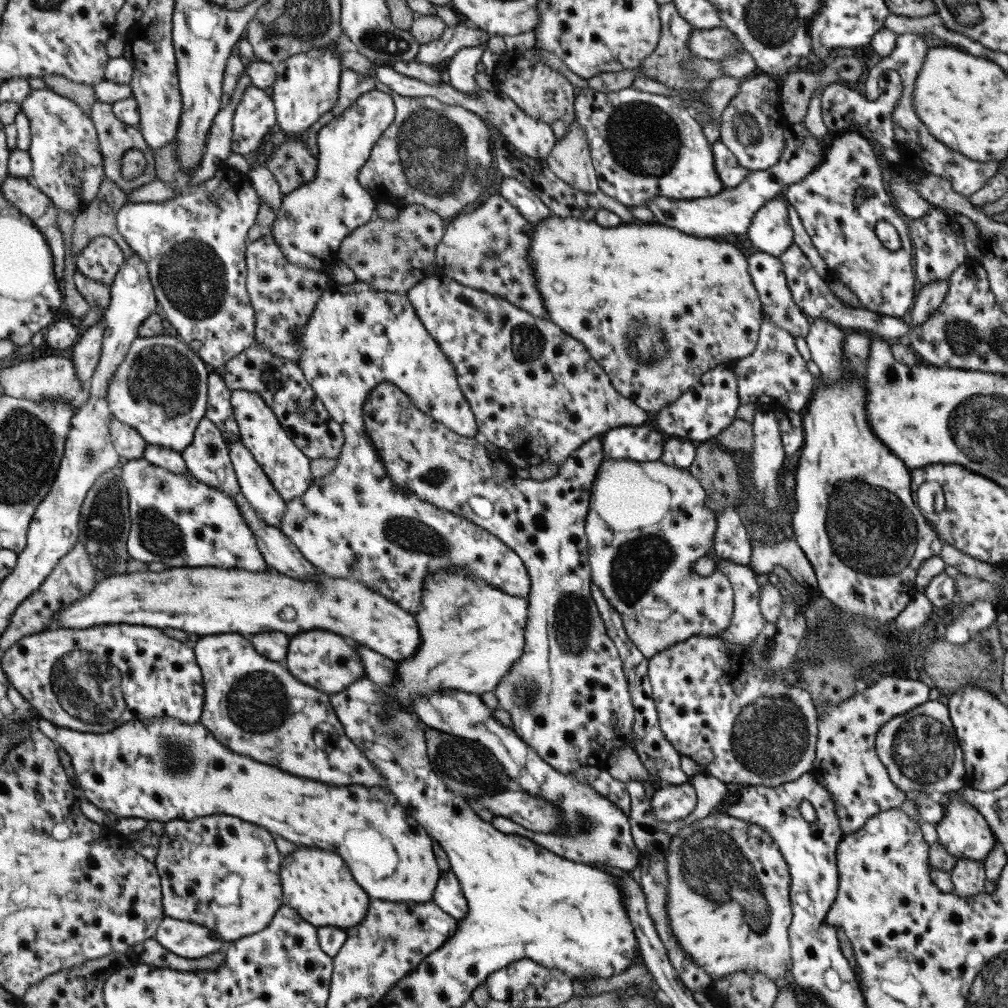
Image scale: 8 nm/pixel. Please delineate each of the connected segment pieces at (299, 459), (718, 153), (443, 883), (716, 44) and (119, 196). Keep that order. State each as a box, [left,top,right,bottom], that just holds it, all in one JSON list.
[[230,391,314,502],[711,141,749,187],[432,870,466,921],[687,26,742,60],[71,174,132,259]]

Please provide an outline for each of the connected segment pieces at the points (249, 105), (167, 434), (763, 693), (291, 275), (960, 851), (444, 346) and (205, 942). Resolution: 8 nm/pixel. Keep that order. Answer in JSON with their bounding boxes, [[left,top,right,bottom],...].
[[229,86,275,157],[107,334,208,452],[646,636,817,788],[244,232,328,364],[934,790,996,863],[405,272,647,464],[154,917,226,960]]

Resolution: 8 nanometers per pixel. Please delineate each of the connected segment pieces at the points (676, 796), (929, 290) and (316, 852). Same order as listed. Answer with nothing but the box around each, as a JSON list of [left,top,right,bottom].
[[648,784,699,822],[908,279,947,325],[279,848,369,929]]

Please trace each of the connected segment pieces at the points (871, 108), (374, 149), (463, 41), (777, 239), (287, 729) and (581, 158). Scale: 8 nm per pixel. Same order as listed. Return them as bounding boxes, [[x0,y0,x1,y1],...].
[[820,70,901,149],[303,69,492,222],[413,16,489,66],[747,197,792,257],[192,633,383,787],[543,120,598,194]]

